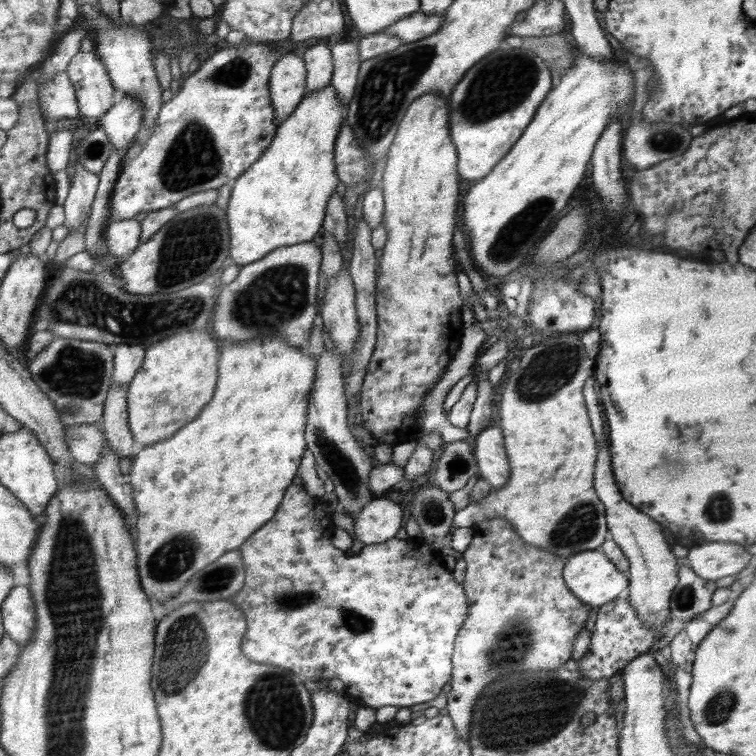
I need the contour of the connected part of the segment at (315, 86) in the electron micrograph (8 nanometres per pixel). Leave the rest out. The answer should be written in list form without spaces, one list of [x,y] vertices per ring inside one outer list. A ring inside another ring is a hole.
[[[324,44],[312,46],[310,50],[306,50],[306,54],[302,54],[302,58],[308,68],[306,92],[316,92],[331,84],[333,76],[331,46]]]

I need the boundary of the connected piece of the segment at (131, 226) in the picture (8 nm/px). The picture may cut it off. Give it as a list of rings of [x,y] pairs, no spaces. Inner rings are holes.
[[[133,218],[112,223],[106,227],[105,232],[104,251],[120,262],[125,262],[141,242],[141,224]]]

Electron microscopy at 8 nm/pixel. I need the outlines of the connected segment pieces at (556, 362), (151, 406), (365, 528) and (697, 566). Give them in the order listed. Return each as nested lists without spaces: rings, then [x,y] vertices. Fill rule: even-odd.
[[[560,333],[560,336],[548,338],[538,344],[534,344],[530,349],[520,351],[520,361],[516,372],[510,374],[510,378],[504,384],[504,392],[502,392],[502,400],[500,400],[500,423],[504,431],[506,450],[510,450],[510,470],[514,470],[514,478],[510,478],[510,482],[506,482],[506,486],[490,490],[488,495],[484,495],[480,501],[472,501],[468,506],[458,510],[457,517],[454,518],[454,526],[456,528],[470,528],[478,522],[492,520],[492,518],[504,518],[506,522],[510,522],[514,526],[514,530],[521,535],[526,543],[532,546],[541,547],[541,550],[550,550],[550,554],[558,554],[562,558],[585,553],[586,551],[594,551],[609,539],[609,526],[604,512],[602,502],[598,500],[594,486],[592,486],[592,476],[594,476],[594,462],[596,462],[596,442],[594,442],[594,434],[590,428],[590,420],[588,420],[588,412],[584,406],[584,398],[582,398],[582,386],[586,384],[586,380],[590,378],[592,370],[594,370],[594,358],[588,358],[580,340],[572,333]]]
[[[182,331],[150,346],[150,354],[146,354],[146,366],[138,370],[138,378],[133,378],[127,388],[127,422],[133,434],[134,455],[148,445],[172,437],[172,434],[176,434],[182,426],[186,426],[200,414],[200,410],[210,402],[216,388],[216,376],[218,376],[216,362],[218,362],[218,348],[216,342],[206,332]]]
[[[380,496],[370,501],[354,519],[356,538],[365,545],[380,545],[394,538],[402,528],[404,512],[388,497]]]
[[[708,542],[694,544],[685,561],[692,570],[706,580],[718,580],[724,576],[732,576],[742,572],[752,557],[744,546],[724,544],[724,542]]]

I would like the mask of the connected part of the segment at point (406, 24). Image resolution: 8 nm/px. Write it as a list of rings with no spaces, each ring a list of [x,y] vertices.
[[[418,10],[402,20],[396,21],[389,28],[382,29],[381,32],[388,32],[388,34],[396,36],[403,45],[422,40],[422,38],[436,33],[440,29],[442,21],[444,21],[444,14],[424,14]]]

